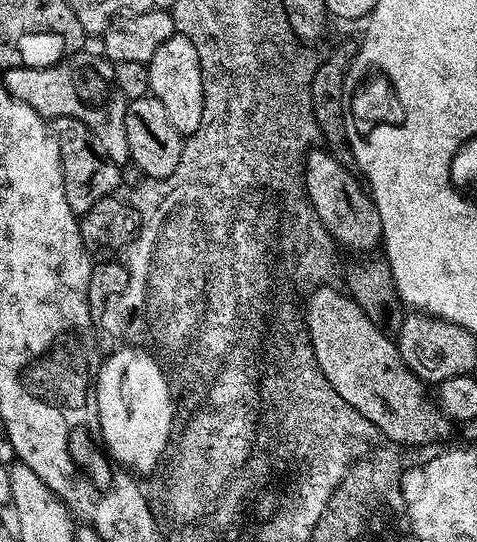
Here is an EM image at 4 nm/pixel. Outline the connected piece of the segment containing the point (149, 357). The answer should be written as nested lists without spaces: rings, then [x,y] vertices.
[[[122,345],[103,358],[98,369],[96,405],[100,417],[102,446],[115,463],[122,464],[131,472],[150,471],[163,462],[176,427],[176,395],[170,392],[170,379],[165,375],[163,364],[145,346]]]

